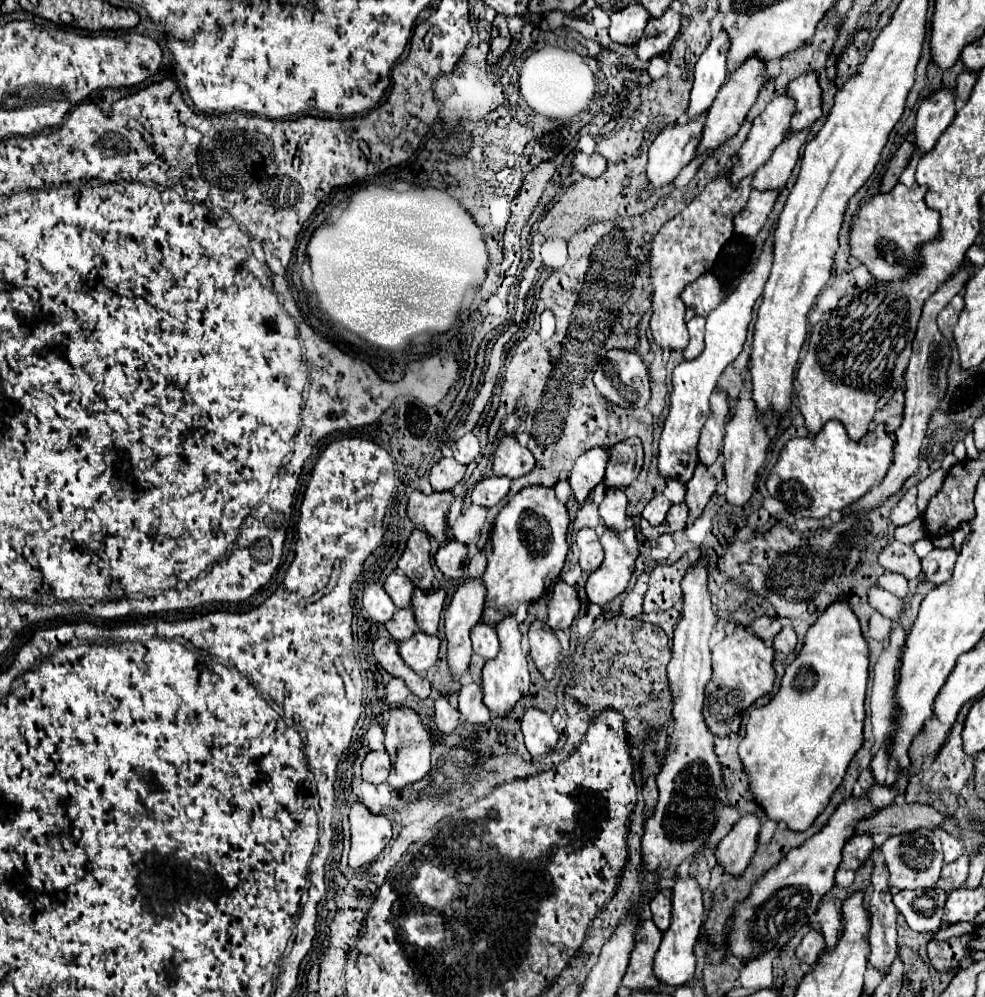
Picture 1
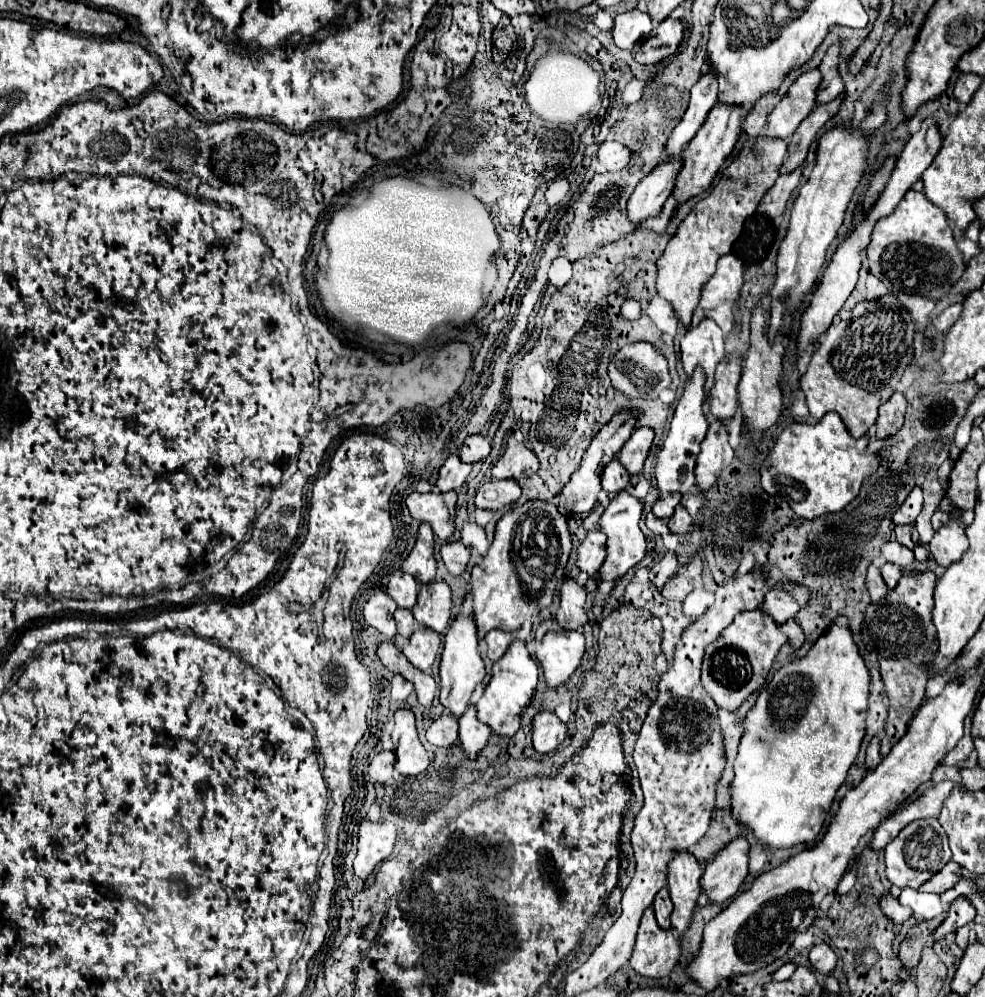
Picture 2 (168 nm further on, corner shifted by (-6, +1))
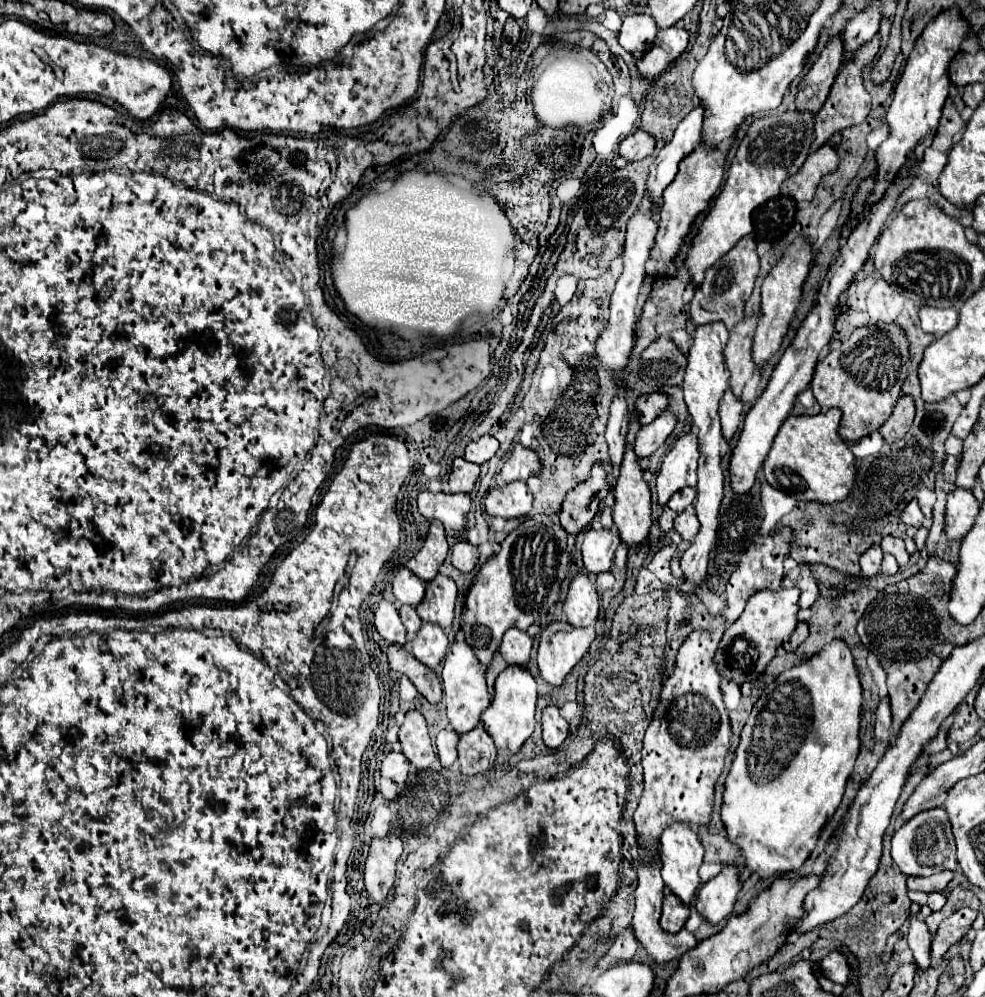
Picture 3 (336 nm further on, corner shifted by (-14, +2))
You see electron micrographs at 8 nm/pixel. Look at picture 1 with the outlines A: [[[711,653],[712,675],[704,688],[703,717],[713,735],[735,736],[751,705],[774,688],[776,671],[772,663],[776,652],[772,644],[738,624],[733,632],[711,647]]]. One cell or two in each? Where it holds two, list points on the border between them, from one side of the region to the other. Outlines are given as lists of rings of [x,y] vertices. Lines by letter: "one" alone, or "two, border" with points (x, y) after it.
A: one

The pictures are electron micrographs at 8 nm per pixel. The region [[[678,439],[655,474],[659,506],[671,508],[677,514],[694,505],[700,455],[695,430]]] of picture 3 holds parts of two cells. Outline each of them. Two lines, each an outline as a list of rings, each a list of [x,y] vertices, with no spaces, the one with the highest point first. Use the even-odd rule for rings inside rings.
[[[691,430],[678,439],[655,474],[656,498],[662,507],[666,507],[675,492],[686,486],[696,487],[698,482],[697,467],[700,454],[696,431]]]
[[[686,486],[671,496],[666,504],[666,507],[671,508],[671,510],[674,510],[677,514],[681,513],[683,510],[686,510],[688,506],[694,505],[696,495],[696,487]]]

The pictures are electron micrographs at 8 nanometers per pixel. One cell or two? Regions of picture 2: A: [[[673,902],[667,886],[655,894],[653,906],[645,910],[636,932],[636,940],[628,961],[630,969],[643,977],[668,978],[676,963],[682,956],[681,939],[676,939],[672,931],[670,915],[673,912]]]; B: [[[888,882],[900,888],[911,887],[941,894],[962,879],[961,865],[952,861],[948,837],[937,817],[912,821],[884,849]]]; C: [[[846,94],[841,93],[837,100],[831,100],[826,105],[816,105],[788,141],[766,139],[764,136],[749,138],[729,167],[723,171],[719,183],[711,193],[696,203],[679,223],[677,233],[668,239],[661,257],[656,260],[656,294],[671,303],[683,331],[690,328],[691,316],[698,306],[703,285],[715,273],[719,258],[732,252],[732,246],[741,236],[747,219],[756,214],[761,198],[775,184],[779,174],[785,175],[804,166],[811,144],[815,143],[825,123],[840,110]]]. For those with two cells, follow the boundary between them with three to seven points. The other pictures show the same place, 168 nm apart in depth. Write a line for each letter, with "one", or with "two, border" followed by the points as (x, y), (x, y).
A: two, border (652, 907), (655, 921), (663, 928), (671, 930)
B: two, border (951, 860), (935, 873), (920, 889)
C: two, border (787, 141), (786, 154), (778, 168), (780, 173)

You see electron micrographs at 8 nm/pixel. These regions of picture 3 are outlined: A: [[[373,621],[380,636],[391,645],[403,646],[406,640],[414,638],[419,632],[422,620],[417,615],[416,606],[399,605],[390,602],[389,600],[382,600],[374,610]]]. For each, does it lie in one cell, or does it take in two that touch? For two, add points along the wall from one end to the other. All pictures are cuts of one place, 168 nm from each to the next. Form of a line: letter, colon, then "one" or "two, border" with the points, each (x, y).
A: two, border (398, 606), (398, 618), (402, 623), (407, 638)

